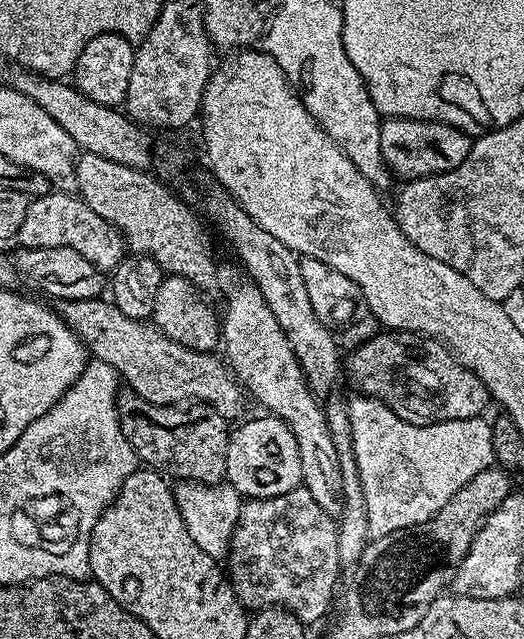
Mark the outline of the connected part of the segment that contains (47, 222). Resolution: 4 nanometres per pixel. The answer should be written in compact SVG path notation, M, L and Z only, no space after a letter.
M52 191L34 198L25 211L17 241L24 249L73 247L73 251L81 251L89 263L104 271L115 269L125 255L125 238L119 228L97 215L82 196L71 191Z

